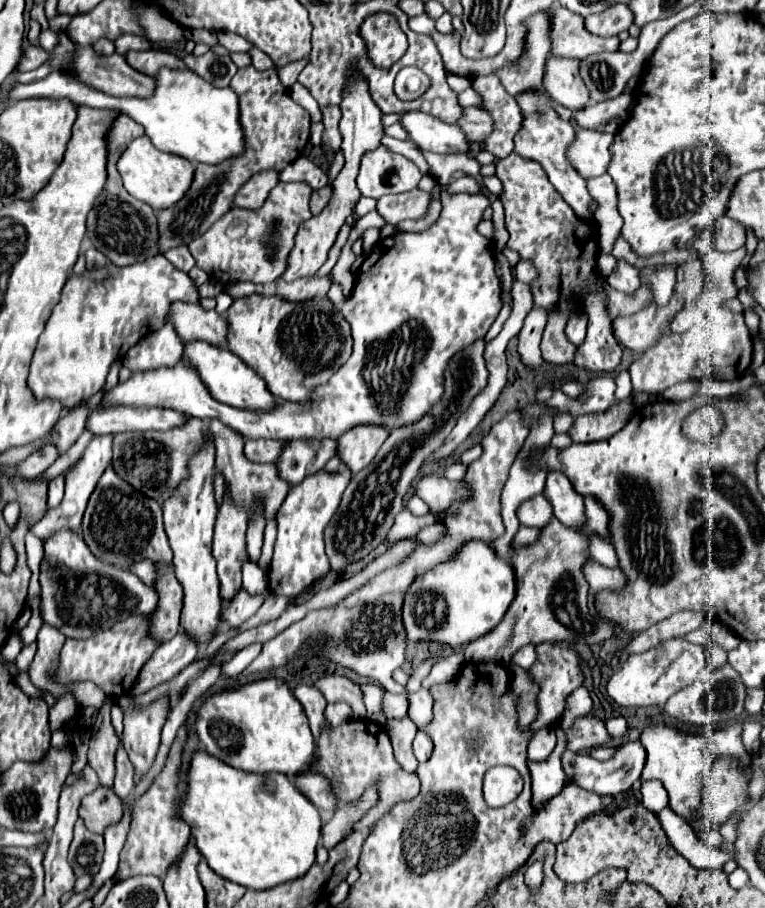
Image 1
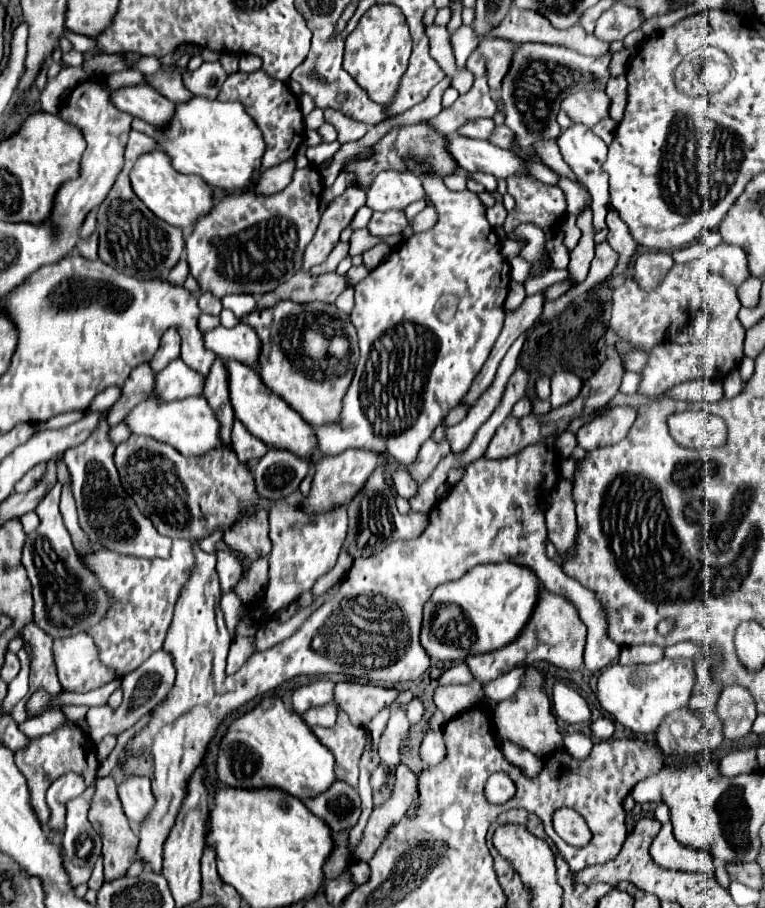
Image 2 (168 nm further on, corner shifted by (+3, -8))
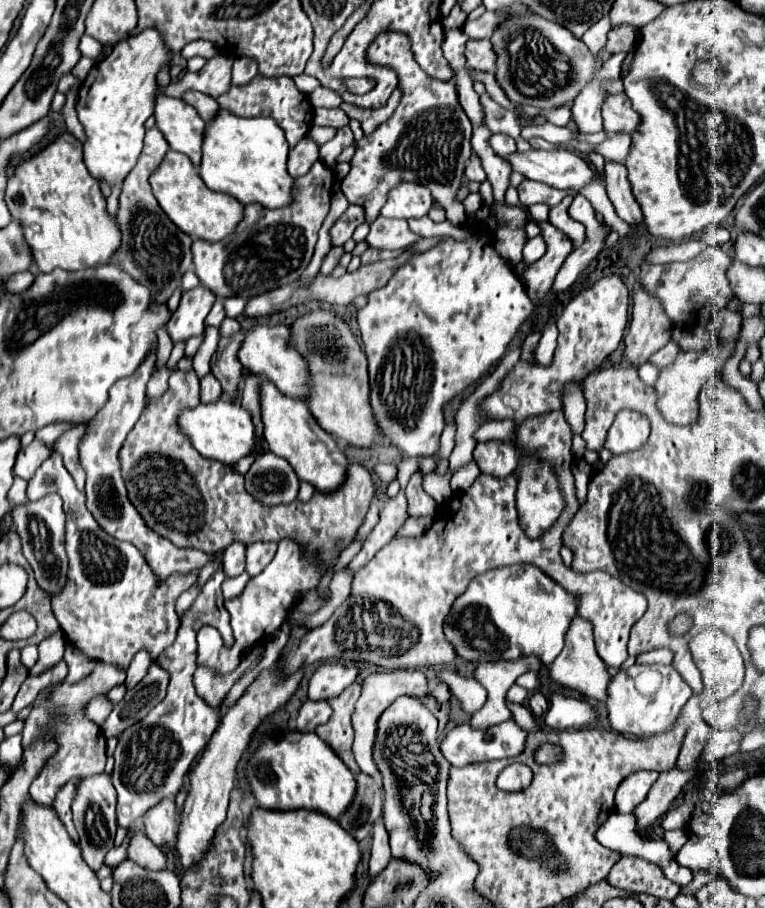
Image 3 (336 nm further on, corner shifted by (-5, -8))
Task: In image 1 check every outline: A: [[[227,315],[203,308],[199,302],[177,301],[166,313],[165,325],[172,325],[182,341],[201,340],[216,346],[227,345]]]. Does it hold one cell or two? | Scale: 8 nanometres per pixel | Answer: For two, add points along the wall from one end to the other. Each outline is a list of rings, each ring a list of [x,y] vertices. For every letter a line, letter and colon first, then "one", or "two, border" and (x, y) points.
A: one

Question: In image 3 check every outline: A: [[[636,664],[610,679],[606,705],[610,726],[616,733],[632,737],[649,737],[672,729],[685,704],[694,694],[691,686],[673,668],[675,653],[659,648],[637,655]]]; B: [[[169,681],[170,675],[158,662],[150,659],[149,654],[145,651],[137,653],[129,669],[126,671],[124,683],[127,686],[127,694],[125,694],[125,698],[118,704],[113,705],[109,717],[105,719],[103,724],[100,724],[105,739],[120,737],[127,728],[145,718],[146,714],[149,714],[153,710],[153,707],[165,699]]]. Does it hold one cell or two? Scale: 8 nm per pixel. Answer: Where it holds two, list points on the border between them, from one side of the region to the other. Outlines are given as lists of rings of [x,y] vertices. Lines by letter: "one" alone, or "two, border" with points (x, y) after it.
A: two, border (636, 663), (654, 663), (672, 665)
B: two, border (153, 661), (142, 678), (127, 690)

